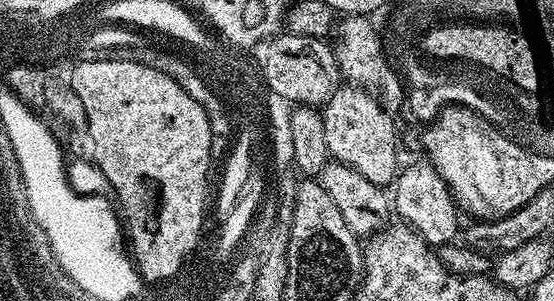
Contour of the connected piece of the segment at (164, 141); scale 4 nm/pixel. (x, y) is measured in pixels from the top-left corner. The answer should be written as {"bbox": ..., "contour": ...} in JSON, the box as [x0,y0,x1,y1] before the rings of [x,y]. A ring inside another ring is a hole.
{"bbox":[67,58,212,274],"contour":[[[85,58],[75,64],[73,74],[69,77],[67,84],[74,95],[79,98],[79,102],[83,104],[83,110],[86,111],[86,122],[89,127],[87,140],[93,143],[92,159],[95,161],[97,167],[103,170],[107,182],[111,182],[116,203],[121,203],[121,206],[119,205],[119,212],[123,217],[124,227],[127,229],[127,240],[131,245],[131,251],[140,256],[142,270],[146,274],[173,271],[175,264],[180,263],[180,256],[182,256],[183,250],[188,250],[189,248],[193,228],[197,225],[197,219],[199,219],[200,201],[203,200],[204,194],[207,191],[205,179],[208,181],[211,176],[209,151],[211,150],[212,134],[208,116],[204,112],[203,106],[199,102],[195,102],[194,98],[191,98],[186,90],[183,90],[183,87],[179,86],[179,82],[173,81],[164,72],[153,68],[149,62],[140,64],[137,60],[89,59],[93,60],[86,60]]]}

